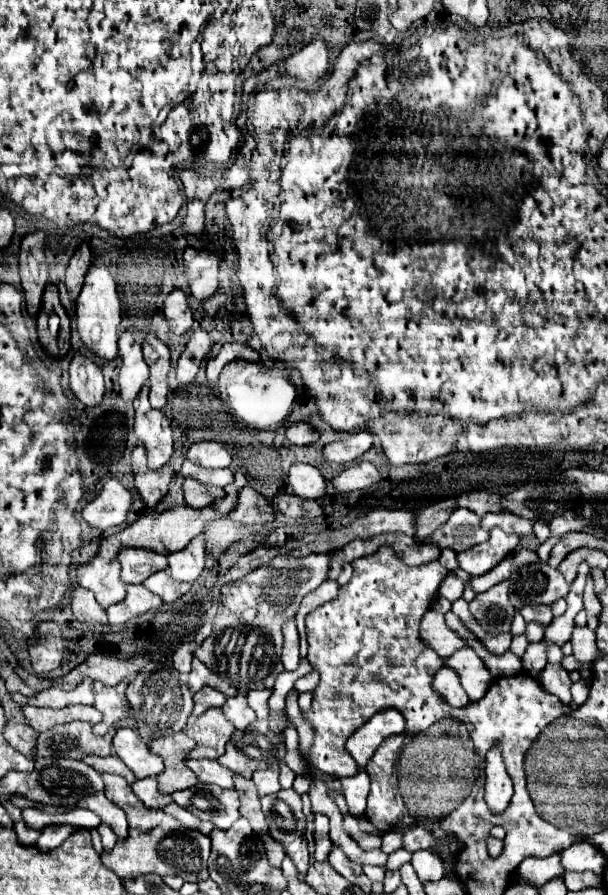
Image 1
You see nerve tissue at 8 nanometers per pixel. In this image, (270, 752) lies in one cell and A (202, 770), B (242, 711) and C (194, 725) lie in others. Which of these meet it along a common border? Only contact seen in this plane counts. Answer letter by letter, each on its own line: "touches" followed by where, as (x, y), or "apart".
A: touches (226, 767)
B: touches (247, 727)
C: touches (226, 744)

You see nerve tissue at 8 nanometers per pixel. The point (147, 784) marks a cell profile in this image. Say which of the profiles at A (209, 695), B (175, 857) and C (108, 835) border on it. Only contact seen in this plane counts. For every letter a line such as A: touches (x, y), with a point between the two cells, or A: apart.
A: apart
B: touches (134, 792)
C: apart

